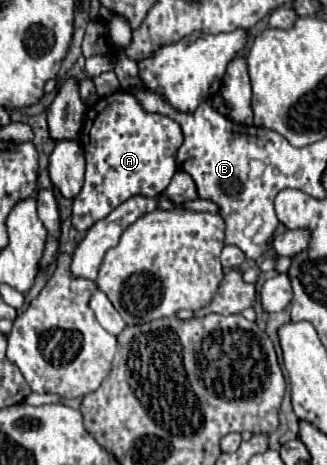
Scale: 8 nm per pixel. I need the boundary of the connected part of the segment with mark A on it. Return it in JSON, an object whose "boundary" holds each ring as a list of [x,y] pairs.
{"boundary":[[[110,94],[88,108],[80,132],[86,156],[86,178],[82,192],[72,204],[72,224],[84,232],[132,196],[158,198],[176,174],[176,150],[182,144],[178,124],[160,114],[138,110],[130,94]]]}

